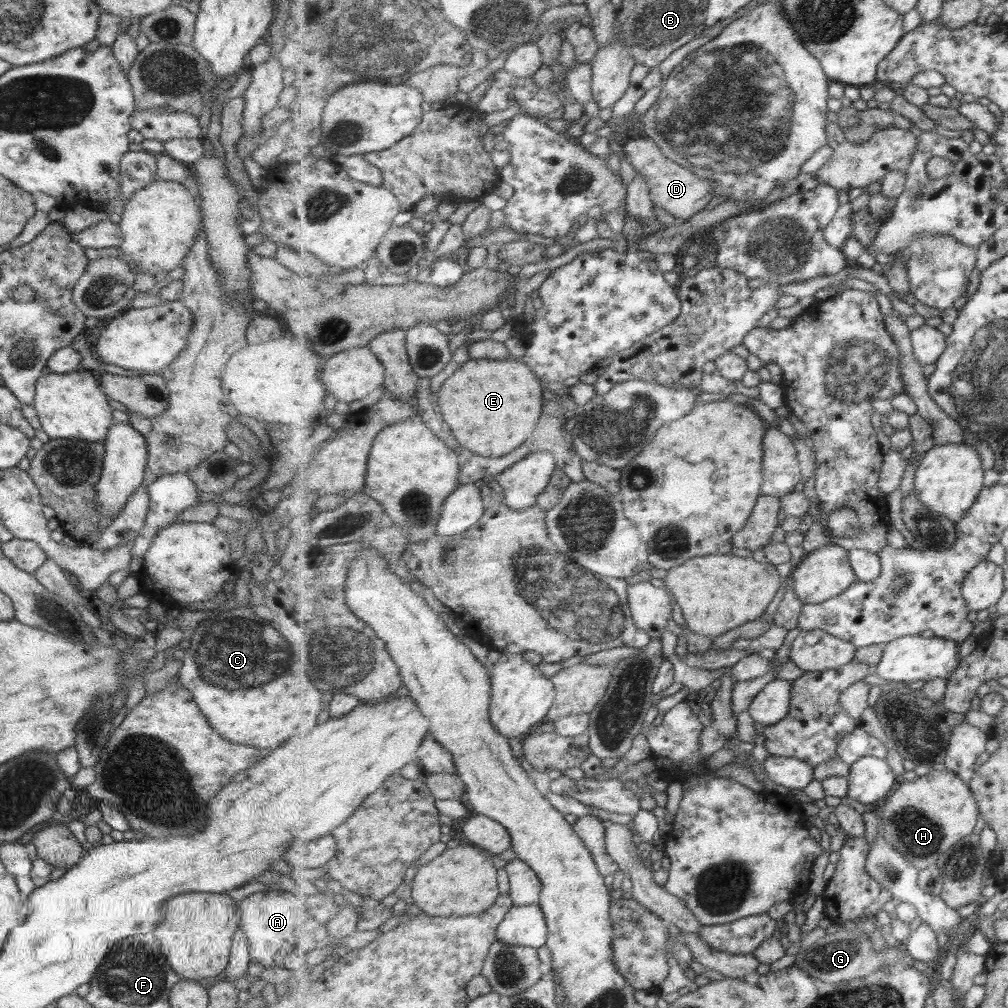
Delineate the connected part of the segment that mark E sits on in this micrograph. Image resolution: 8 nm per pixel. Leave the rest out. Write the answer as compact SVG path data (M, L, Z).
M509 357L507 360L470 359L444 381L436 396L444 422L451 426L451 432L465 448L475 452L474 455L501 458L529 442L544 412L547 392L528 364Z

